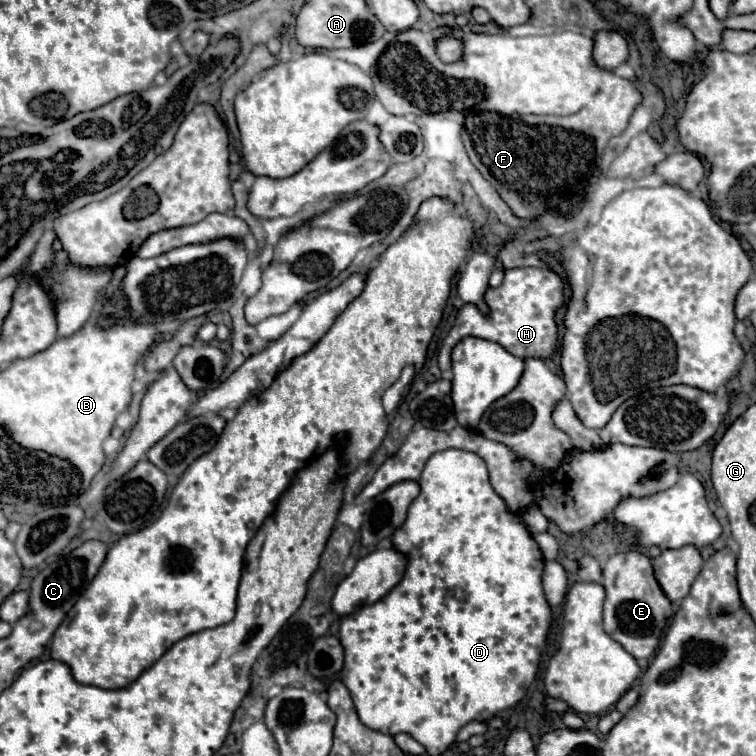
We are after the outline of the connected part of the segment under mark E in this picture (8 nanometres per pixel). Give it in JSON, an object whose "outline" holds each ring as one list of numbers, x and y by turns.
{"outline":[[639,550,611,556,603,566,603,586,607,590,607,598,603,604,605,632,637,660,651,658,659,644,659,636,673,616,673,606,667,596,663,596,663,590,655,580,651,560]]}

